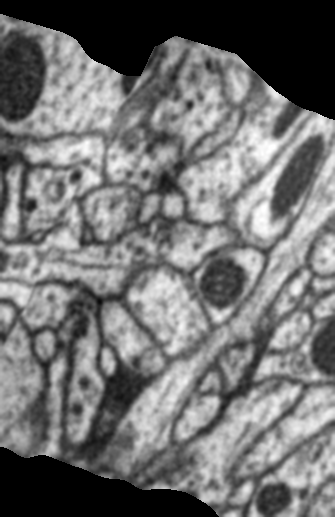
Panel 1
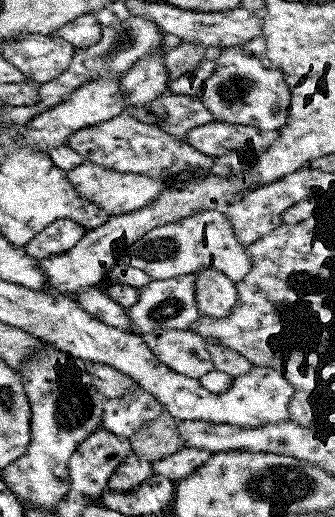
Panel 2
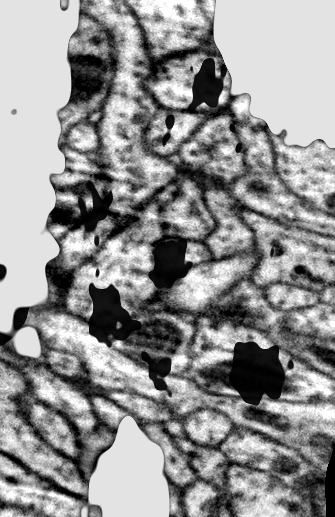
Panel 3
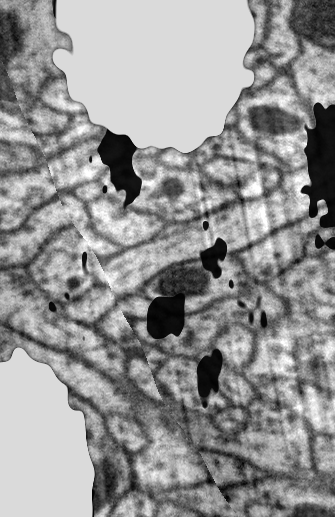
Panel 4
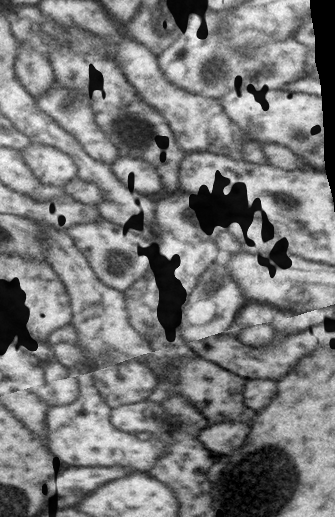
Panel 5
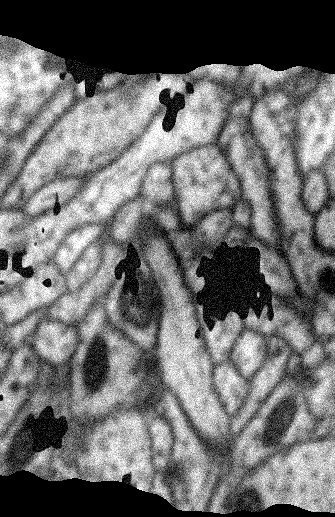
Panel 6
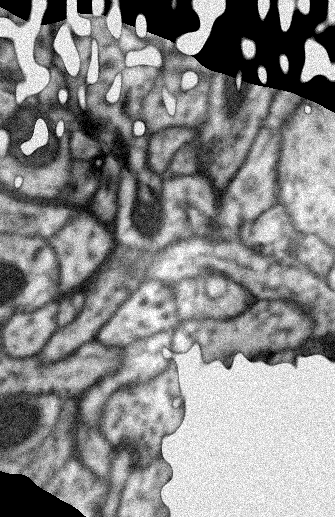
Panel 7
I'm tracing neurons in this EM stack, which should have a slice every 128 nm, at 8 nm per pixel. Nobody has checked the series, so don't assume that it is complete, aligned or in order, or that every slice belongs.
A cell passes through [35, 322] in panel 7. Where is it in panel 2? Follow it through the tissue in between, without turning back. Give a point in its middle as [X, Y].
[216, 295]

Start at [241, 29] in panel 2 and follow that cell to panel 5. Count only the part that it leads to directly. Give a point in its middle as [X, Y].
[79, 433]

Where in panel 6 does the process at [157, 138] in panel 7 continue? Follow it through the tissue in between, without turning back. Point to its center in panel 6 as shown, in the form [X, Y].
[157, 186]

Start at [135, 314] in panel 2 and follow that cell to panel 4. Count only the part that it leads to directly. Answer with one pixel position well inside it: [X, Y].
[187, 336]

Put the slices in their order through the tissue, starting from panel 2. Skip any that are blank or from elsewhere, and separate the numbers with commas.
2, 4, 6, 3, 1, 5, 7

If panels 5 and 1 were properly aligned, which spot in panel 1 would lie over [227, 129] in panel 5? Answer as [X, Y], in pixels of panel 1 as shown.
[305, 436]

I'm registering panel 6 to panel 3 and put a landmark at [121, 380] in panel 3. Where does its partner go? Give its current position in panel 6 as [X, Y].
[105, 260]

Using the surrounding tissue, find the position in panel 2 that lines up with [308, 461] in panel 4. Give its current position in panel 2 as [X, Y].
[293, 423]

